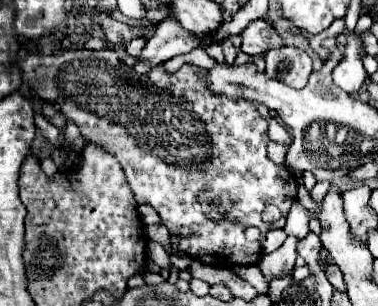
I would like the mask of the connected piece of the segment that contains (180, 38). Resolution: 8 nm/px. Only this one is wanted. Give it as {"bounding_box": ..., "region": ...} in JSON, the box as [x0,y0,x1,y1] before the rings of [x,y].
{"bounding_box":[135,17,223,73],"region":[[[167,17],[157,25],[155,33],[147,39],[147,45],[141,53],[141,61],[135,65],[135,69],[139,73],[145,73],[151,65],[163,63],[163,61],[167,61],[175,55],[181,55],[181,53],[189,53],[195,47],[203,47],[217,61],[223,61],[219,45],[203,45],[197,37],[193,37],[189,31],[185,31],[177,23],[177,19]]]}

